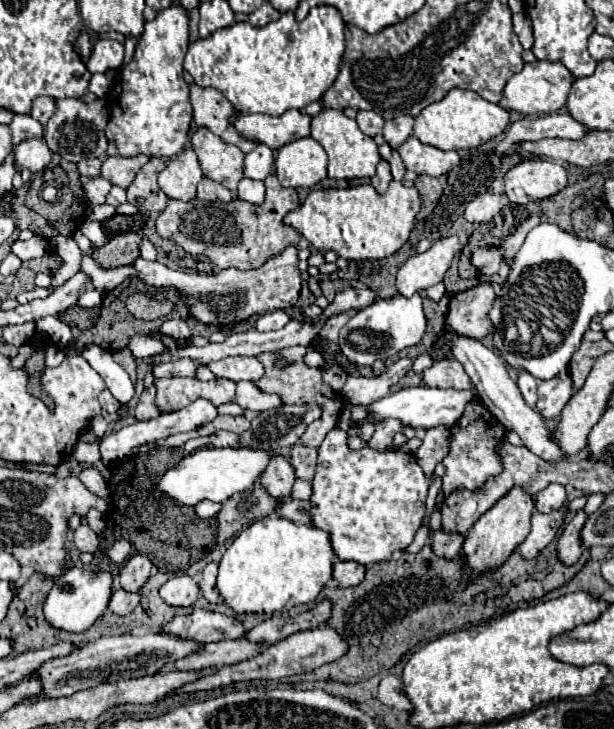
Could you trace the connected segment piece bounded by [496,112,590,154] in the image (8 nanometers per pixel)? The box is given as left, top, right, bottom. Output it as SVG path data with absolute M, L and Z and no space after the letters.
M552 112L540 114L536 118L528 116L510 124L506 138L496 146L498 154L512 154L516 152L516 144L520 140L542 140L542 138L568 138L580 140L590 132L588 126L572 118L568 112Z

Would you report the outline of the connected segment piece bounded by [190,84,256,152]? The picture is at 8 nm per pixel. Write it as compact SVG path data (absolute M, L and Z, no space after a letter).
M196 84L190 86L190 102L194 108L194 122L196 126L206 126L214 134L218 134L224 142L236 144L242 152L250 152L256 142L244 140L230 124L228 118L236 112L232 104L218 92L210 88L200 88Z

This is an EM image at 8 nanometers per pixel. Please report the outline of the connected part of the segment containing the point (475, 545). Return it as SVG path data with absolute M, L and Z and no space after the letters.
M514 486L490 510L486 510L478 518L474 528L466 534L466 540L464 540L462 550L464 550L464 558L468 562L468 570L482 572L482 570L500 566L506 560L506 556L510 556L510 552L514 552L522 544L522 540L528 536L532 510L534 510L534 498L520 486Z

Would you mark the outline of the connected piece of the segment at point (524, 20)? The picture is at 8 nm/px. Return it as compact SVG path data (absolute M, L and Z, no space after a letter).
M518 12L514 14L514 32L518 34L520 38L520 44L524 48L532 48L532 24L530 24L530 18L524 14L524 12Z

